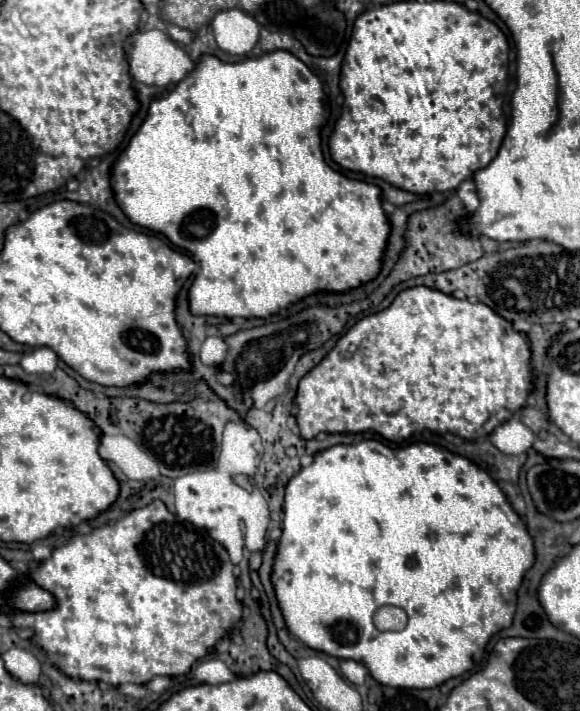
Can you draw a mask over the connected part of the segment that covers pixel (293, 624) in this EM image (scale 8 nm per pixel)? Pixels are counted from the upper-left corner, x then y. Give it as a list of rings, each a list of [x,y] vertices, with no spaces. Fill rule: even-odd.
[[[370,439],[356,445],[334,445],[330,449],[318,451],[314,455],[314,461],[308,467],[302,467],[288,481],[282,511],[284,511],[282,535],[276,547],[270,581],[274,585],[276,599],[290,635],[294,635],[298,641],[302,641],[306,647],[314,651],[322,651],[338,659],[354,659],[358,663],[364,663],[378,683],[390,687],[432,689],[452,677],[470,671],[476,663],[480,663],[488,639],[494,633],[512,625],[512,617],[516,611],[516,589],[520,587],[524,573],[534,565],[534,541],[526,531],[524,521],[510,507],[502,489],[488,477],[486,471],[476,467],[466,457],[454,455],[442,447],[428,443],[388,447],[380,441]],[[384,605],[396,605],[406,611],[408,625],[402,631],[382,633],[374,627],[372,615],[378,607]]]

